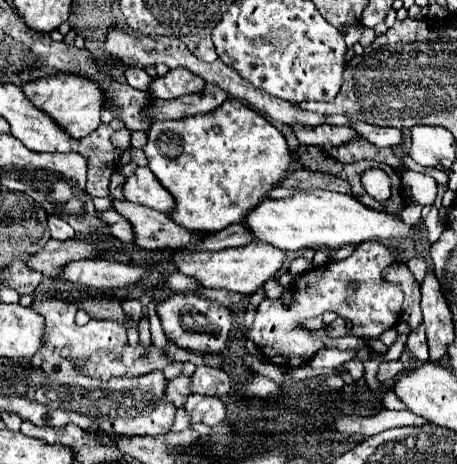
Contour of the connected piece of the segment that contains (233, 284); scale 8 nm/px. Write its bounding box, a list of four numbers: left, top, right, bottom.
[172,243,286,295]

